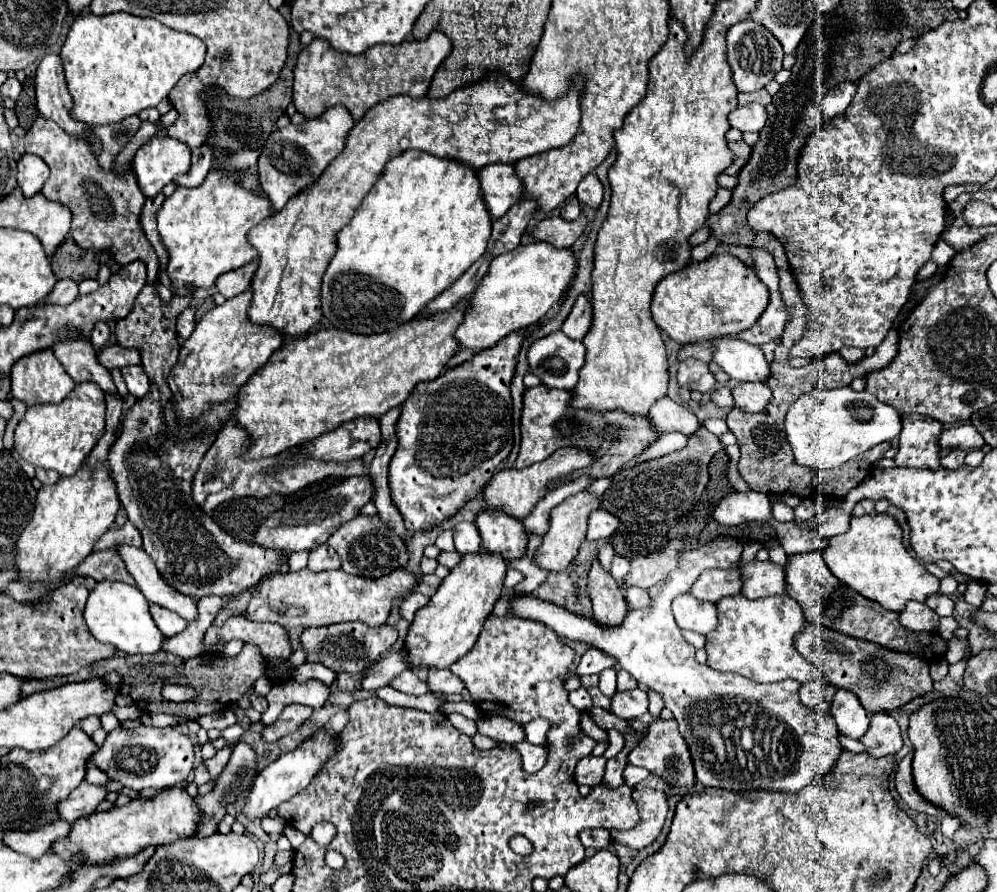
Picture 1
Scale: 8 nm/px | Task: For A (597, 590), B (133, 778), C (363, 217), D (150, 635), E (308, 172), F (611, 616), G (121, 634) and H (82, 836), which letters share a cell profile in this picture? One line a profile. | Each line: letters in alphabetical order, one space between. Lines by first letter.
A F
B
C
D G
E
H

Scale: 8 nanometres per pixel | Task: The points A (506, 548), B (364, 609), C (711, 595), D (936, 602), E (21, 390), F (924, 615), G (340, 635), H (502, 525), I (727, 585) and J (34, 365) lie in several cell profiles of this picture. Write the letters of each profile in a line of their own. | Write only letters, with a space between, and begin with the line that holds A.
A H
B
C I
D
E J
F
G

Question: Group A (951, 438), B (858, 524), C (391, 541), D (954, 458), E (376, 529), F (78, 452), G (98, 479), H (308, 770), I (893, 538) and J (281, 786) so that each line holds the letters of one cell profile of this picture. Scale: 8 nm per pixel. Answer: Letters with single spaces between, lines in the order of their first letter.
A
B I
C E
D
F
G
H J

